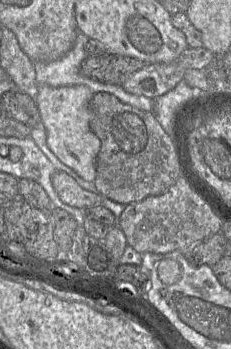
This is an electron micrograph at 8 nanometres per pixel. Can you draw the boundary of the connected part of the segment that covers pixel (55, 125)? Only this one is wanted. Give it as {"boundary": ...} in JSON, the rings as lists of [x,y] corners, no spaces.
{"boundary":[[[83,84],[51,87],[39,85],[34,96],[40,121],[46,131],[46,144],[52,153],[82,179],[93,182],[100,140],[89,127],[89,102],[92,91]]]}

